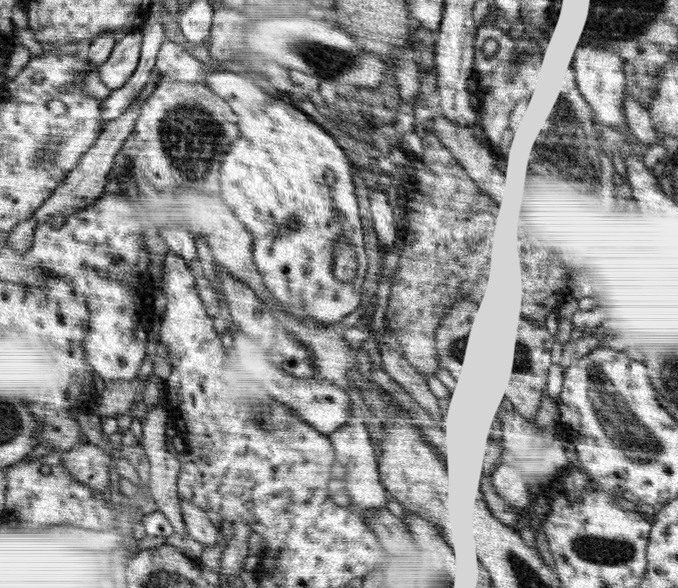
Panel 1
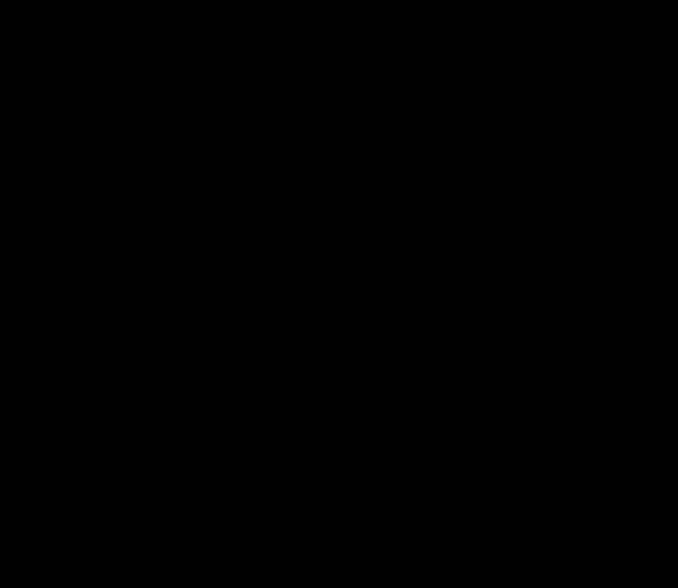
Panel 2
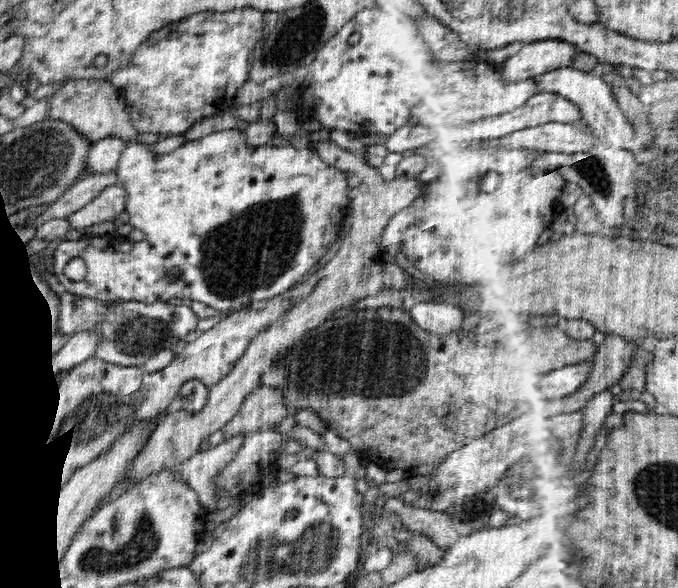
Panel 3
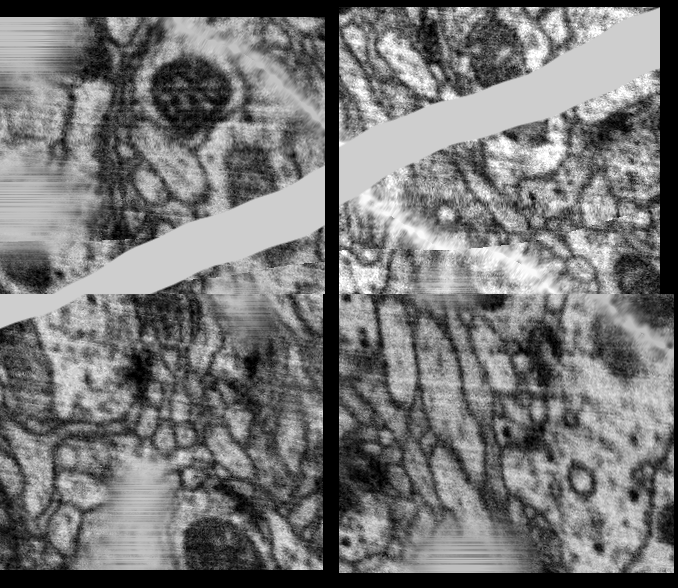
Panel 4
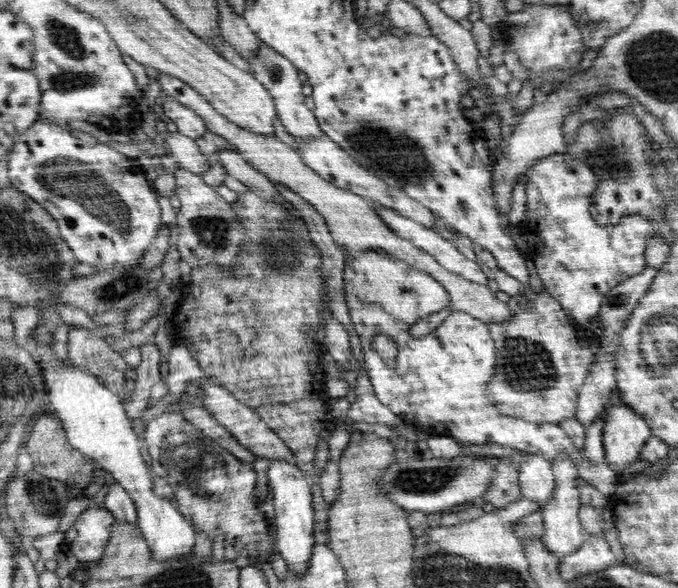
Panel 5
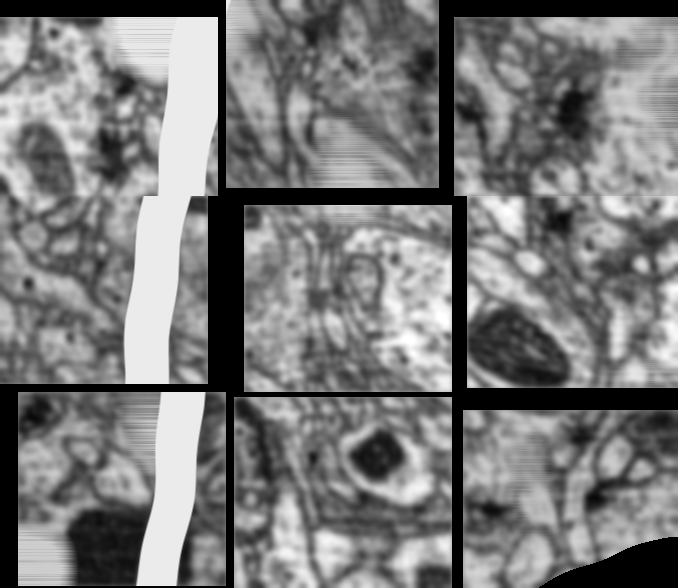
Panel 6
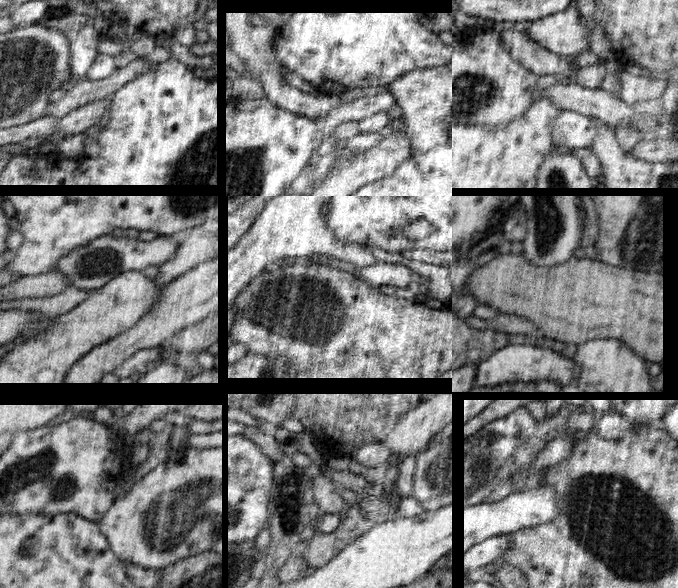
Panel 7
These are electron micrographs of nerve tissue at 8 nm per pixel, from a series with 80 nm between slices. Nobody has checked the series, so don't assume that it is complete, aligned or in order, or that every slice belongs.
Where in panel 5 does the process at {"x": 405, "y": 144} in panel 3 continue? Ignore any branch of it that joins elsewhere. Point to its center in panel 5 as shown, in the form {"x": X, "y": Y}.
{"x": 390, "y": 105}

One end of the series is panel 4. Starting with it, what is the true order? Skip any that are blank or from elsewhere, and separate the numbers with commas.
4, 6, 1, 5, 7, 3

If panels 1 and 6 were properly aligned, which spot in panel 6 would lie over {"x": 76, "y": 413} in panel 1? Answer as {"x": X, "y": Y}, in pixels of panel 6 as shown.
{"x": 598, "y": 117}

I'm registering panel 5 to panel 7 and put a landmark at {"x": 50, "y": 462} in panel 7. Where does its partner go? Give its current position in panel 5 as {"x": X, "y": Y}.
{"x": 80, "y": 61}

